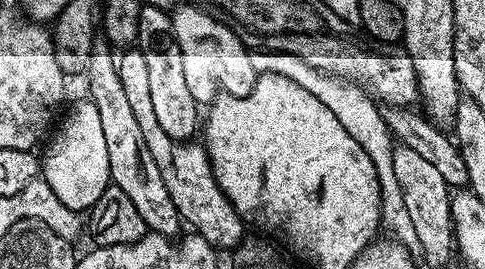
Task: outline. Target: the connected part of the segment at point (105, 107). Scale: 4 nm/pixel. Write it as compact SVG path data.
M95 42L94 50L87 59L84 75L88 77L87 96L99 110L100 125L103 126L104 141L107 142L111 184L124 190L124 193L131 198L132 205L136 206L151 234L177 238L182 231L179 211L173 204L172 197L168 195L160 167L151 156L143 130L133 116L128 97L125 96L124 85L119 81L117 60L103 42Z

